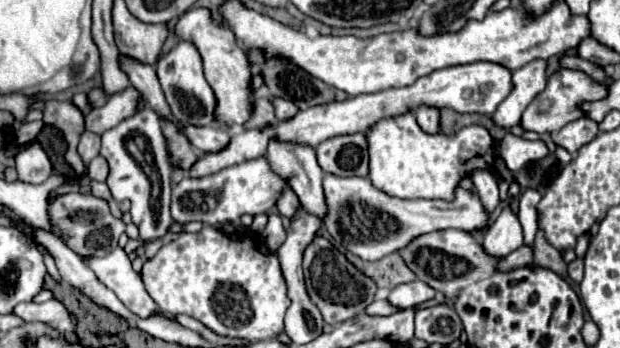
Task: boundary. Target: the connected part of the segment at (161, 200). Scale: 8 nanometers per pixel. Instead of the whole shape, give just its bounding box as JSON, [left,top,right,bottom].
[101,108,171,240]

